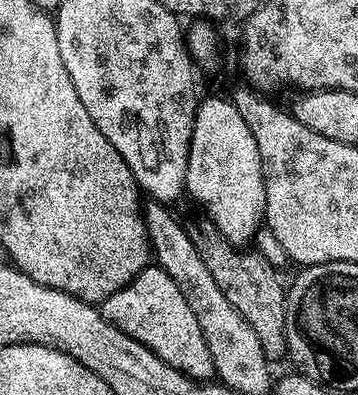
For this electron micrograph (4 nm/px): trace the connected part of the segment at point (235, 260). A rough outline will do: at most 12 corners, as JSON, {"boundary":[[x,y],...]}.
{"boundary":[[206,216],[187,223],[222,296],[284,358],[286,286]]}

